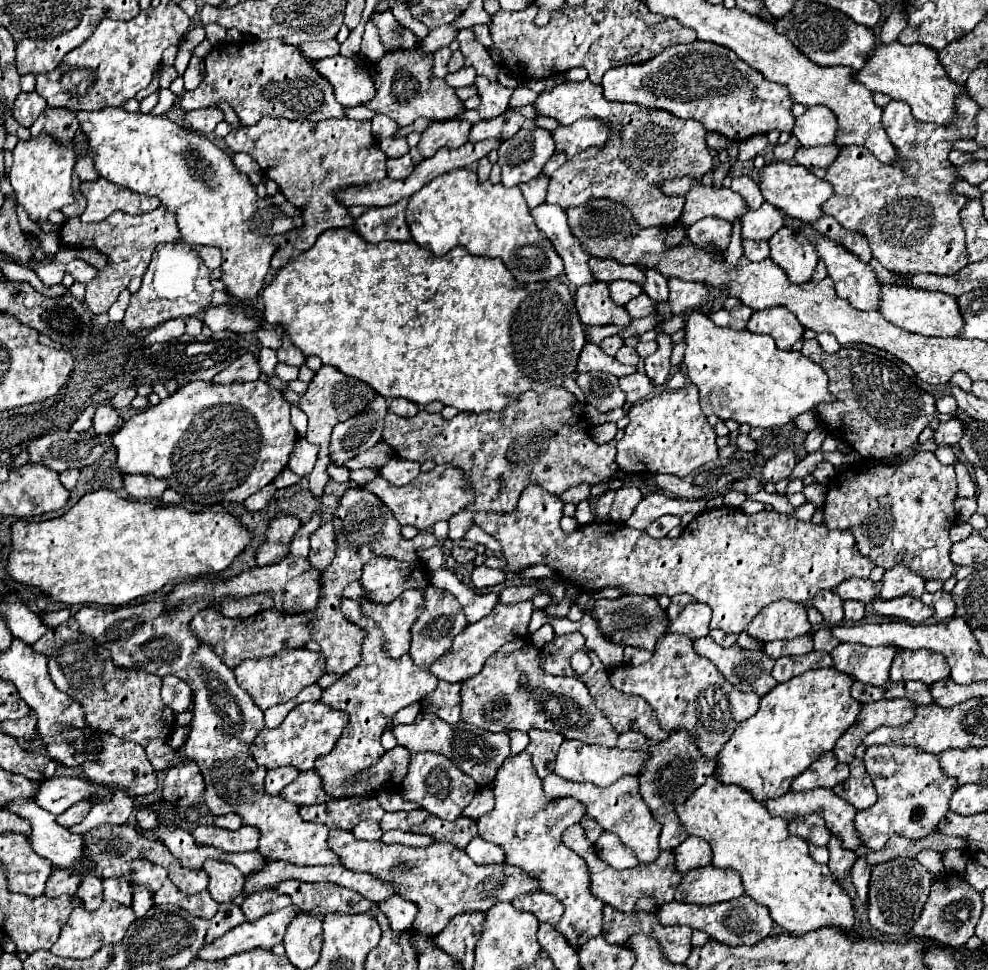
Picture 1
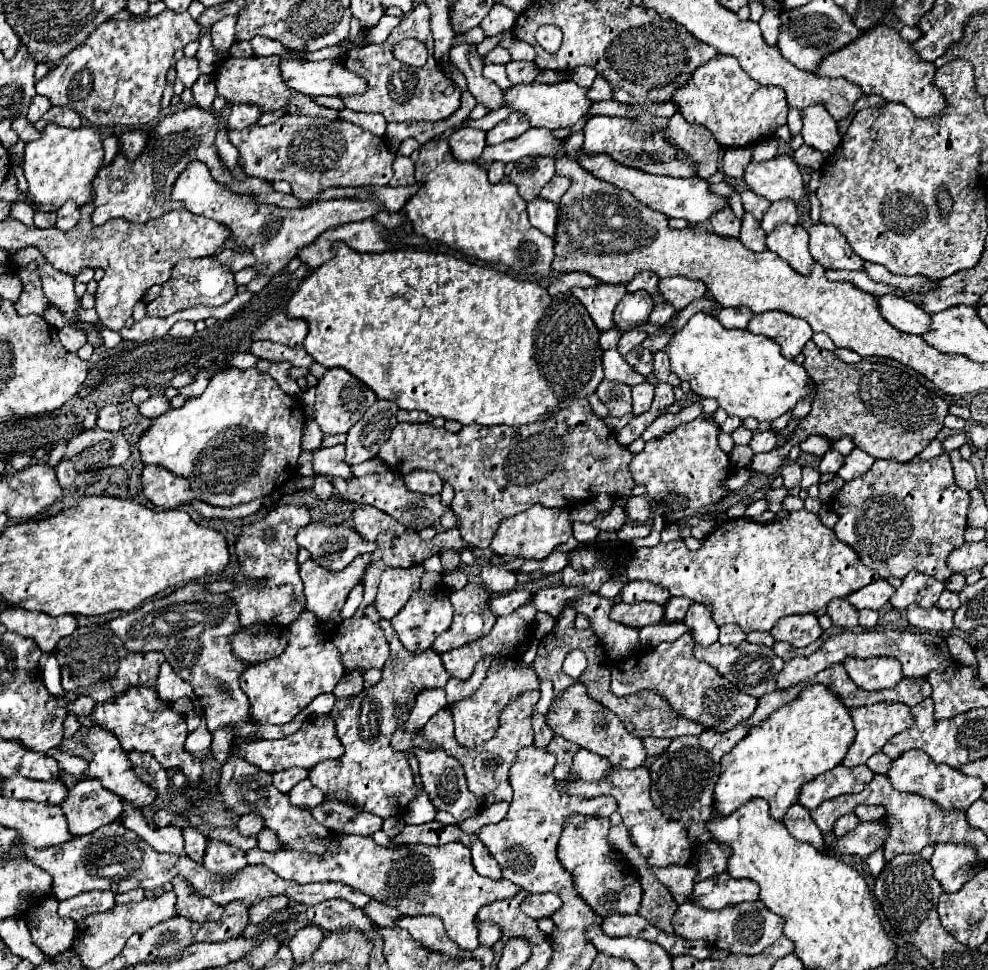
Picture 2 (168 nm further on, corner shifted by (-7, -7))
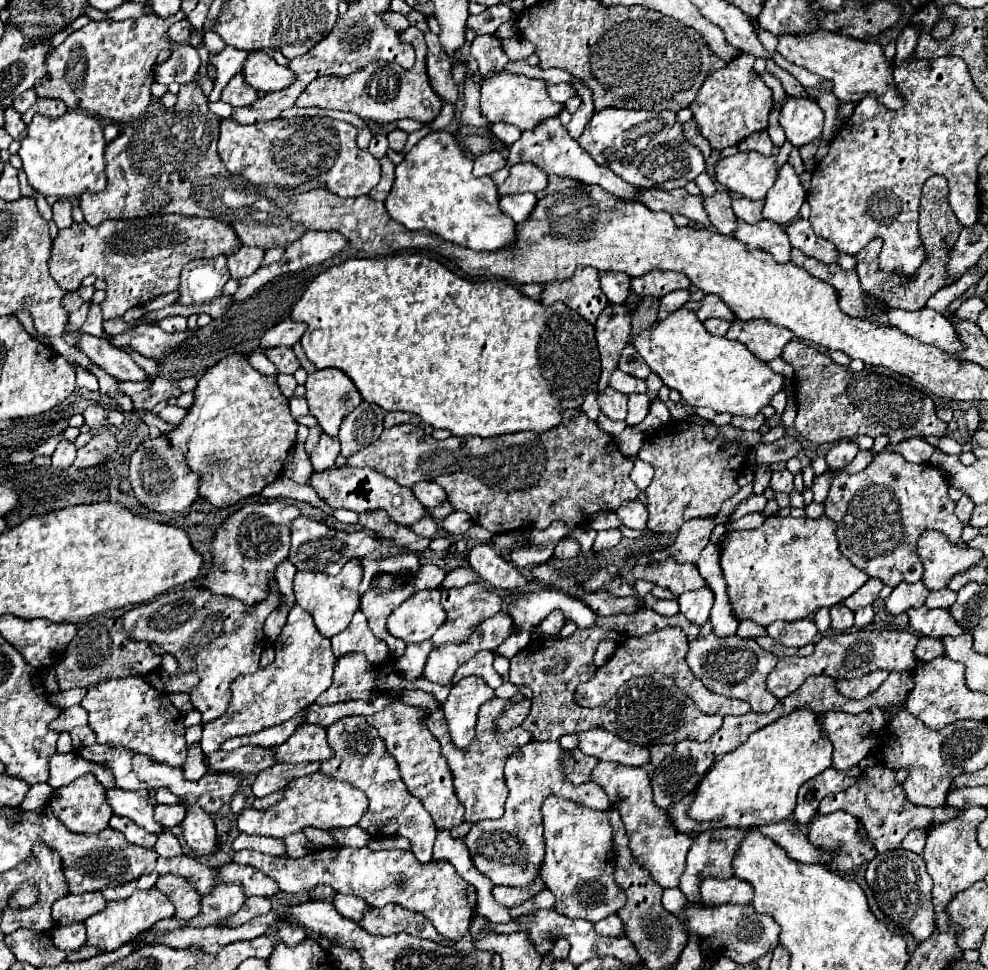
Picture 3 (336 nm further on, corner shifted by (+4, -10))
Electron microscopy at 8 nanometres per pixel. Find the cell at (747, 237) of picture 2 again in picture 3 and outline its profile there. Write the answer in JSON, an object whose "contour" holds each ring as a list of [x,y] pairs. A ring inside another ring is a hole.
{"contour":[[[717,192],[715,196],[705,198],[705,210],[709,214],[711,226],[725,236],[733,236],[737,230],[737,216],[731,208],[731,196],[727,192]]]}

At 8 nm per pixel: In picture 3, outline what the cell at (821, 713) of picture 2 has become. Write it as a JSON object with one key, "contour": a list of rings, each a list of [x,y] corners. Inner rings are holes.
{"contour":[[[799,708],[757,730],[737,750],[717,756],[697,792],[677,802],[669,816],[679,832],[693,836],[721,826],[761,828],[781,822],[793,814],[799,786],[831,766],[831,752],[833,744],[823,734],[819,716],[811,708]]]}

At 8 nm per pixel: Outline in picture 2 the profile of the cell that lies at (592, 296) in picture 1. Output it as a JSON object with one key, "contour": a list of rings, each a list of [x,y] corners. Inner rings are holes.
{"contour":[[[622,283],[618,285],[598,285],[598,287],[574,287],[570,291],[576,299],[580,299],[580,303],[588,309],[590,317],[594,319],[596,327],[600,331],[608,331],[612,329],[612,313],[616,303],[626,295],[626,287]]]}

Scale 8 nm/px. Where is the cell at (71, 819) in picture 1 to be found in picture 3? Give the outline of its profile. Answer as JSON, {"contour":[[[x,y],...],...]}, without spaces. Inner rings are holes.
{"contour":[[[89,772],[79,776],[71,784],[53,790],[51,810],[71,832],[77,832],[77,834],[101,832],[103,828],[109,826],[109,818],[113,816],[111,806],[105,802],[105,788],[103,788],[103,784],[99,784],[97,778],[93,774],[89,774]]]}

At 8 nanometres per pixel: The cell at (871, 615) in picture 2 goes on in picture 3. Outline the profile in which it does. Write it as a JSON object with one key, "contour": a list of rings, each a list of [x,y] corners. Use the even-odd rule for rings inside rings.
{"contour":[[[865,606],[865,608],[861,608],[861,610],[855,612],[855,626],[857,628],[867,626],[871,620],[873,620],[873,608],[871,606]]]}

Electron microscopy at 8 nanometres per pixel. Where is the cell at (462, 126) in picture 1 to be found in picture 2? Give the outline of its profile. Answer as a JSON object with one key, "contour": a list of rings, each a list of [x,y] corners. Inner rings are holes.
{"contour":[[[462,127],[450,135],[450,147],[456,159],[476,161],[486,147],[486,133],[480,129]]]}

